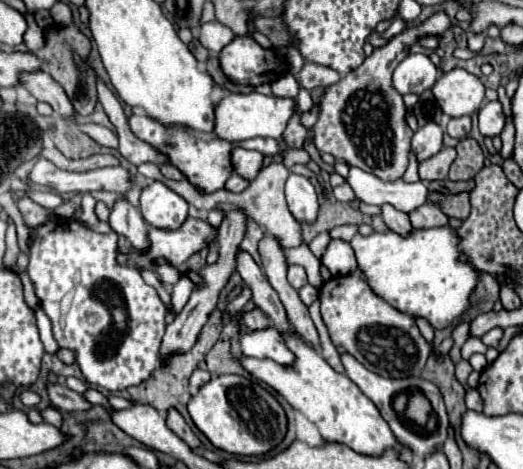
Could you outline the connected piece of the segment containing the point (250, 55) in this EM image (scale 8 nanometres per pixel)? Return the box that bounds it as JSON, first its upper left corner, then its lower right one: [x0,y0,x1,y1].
[219,24,289,88]

